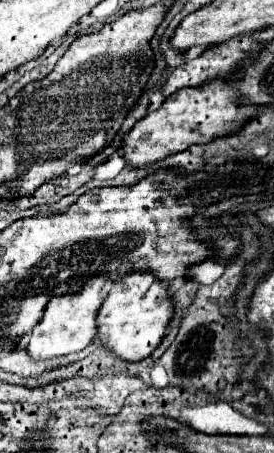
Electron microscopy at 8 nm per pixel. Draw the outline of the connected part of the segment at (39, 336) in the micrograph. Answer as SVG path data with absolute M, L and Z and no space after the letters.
M91 278L81 292L77 294L65 294L65 296L55 296L47 308L43 318L37 322L37 326L31 332L31 340L25 348L27 356L35 362L57 358L57 356L67 356L71 352L81 352L85 346L91 344L93 336L97 334L95 330L95 314L103 302L99 296L101 286L105 284L105 278Z

